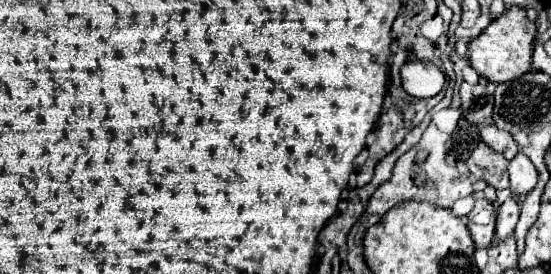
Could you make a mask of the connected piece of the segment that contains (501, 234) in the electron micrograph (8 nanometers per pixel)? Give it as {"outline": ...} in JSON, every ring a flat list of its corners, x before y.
{"outline":[[508,197,500,209,498,209,498,219,496,219,496,235,494,235,494,241,500,243,500,241,506,241,514,229,516,229,516,223,518,223,518,217,520,217,520,209,516,205,516,199,514,197]]}

